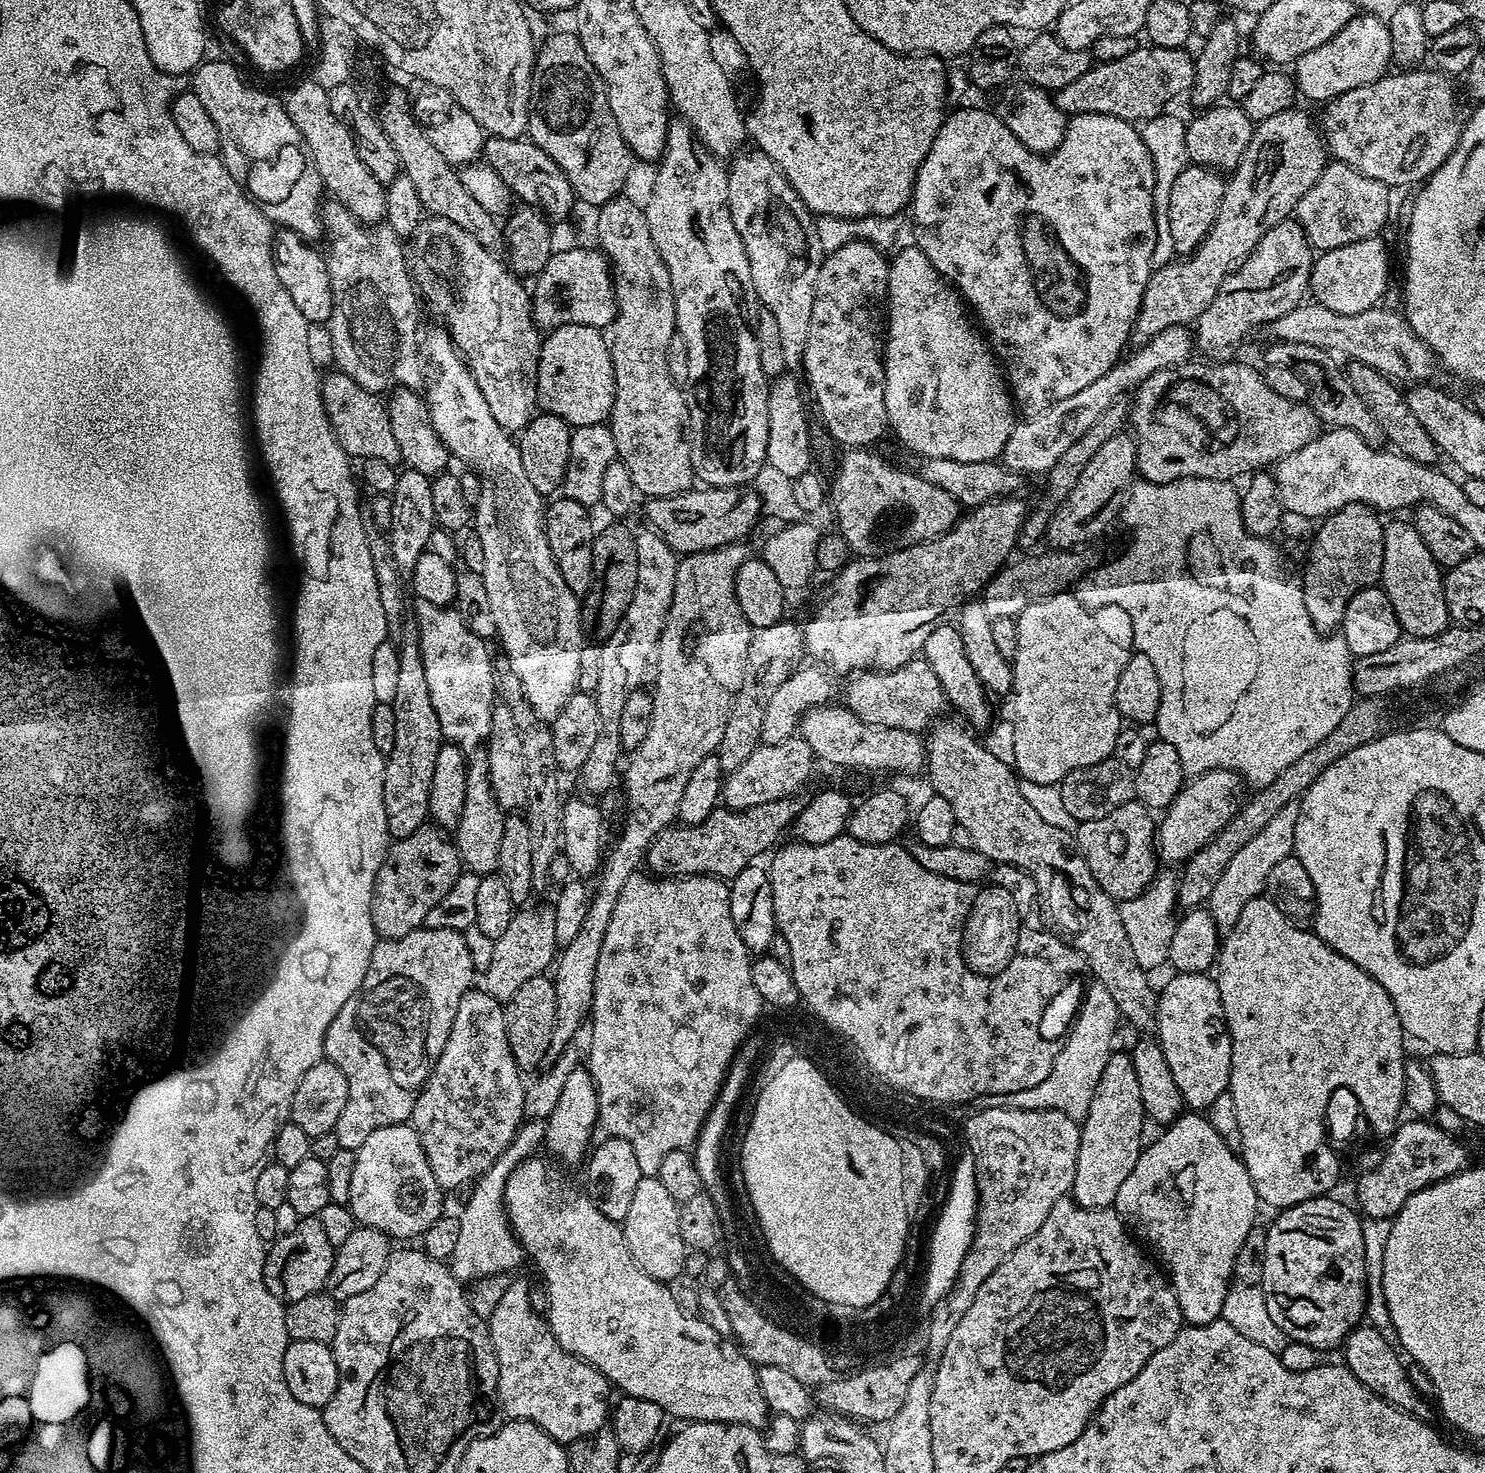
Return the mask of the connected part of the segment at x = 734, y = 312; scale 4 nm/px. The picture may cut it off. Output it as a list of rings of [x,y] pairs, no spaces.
[[[669,119],[666,146],[655,165],[656,177],[643,209],[654,246],[658,246],[658,254],[670,274],[672,295],[676,298],[676,330],[686,342],[686,358],[690,358],[686,399],[693,477],[710,488],[738,488],[751,485],[760,467],[766,464],[766,438],[770,434],[768,384],[758,362],[750,262],[730,218],[728,174],[725,165],[720,164],[723,163],[697,140],[685,120]]]

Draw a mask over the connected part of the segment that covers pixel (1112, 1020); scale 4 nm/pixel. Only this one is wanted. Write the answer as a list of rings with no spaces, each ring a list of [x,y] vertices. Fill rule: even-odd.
[[[1092,986],[1084,993],[1080,1012],[1064,1041],[1062,1050],[1054,1058],[1054,1066],[1046,1082],[1038,1082],[1030,1090],[1018,1090],[1014,1094],[994,1094],[983,1096],[974,1101],[975,1111],[994,1110],[995,1108],[1013,1108],[1014,1110],[1054,1110],[1066,1114],[1074,1121],[1082,1122],[1094,1102],[1094,1090],[1098,1090],[1098,1080],[1106,1070],[1106,1062],[1114,1051],[1112,1039],[1116,1036],[1116,1023],[1122,1017],[1110,990]]]

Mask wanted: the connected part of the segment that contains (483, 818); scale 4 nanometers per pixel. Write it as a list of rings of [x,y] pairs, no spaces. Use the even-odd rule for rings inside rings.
[[[483,750],[473,751],[468,756],[466,802],[462,802],[462,818],[458,818],[458,826],[454,829],[456,853],[467,871],[483,877],[493,875],[499,869],[499,847],[505,815],[505,809],[500,808],[494,798],[494,790],[490,790],[486,754]]]

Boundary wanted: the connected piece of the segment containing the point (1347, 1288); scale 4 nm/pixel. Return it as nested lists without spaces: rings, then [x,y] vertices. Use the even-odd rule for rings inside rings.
[[[1331,1195],[1317,1196],[1315,1200],[1285,1208],[1277,1215],[1280,1217],[1268,1228],[1266,1266],[1262,1266],[1262,1282],[1259,1284],[1264,1291],[1270,1318],[1282,1326],[1289,1340],[1306,1342],[1306,1346],[1314,1346],[1317,1350],[1339,1349],[1344,1339],[1363,1321],[1360,1319],[1368,1304],[1370,1269],[1364,1257],[1361,1217],[1332,1199]]]

